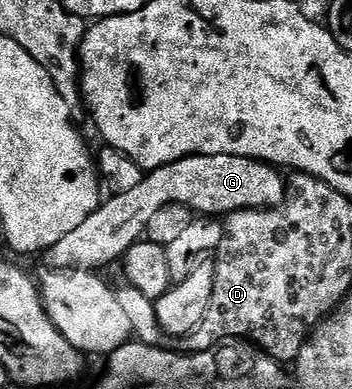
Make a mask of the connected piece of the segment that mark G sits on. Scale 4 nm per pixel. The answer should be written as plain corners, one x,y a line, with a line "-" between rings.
185,155
142,174
134,188
118,190
104,200
71,233
45,248
43,258
58,270
101,269
104,263
124,256
131,244
142,238
153,214
168,203
179,203
190,212
221,217
244,207
274,207
285,199
287,183
276,166
238,155

